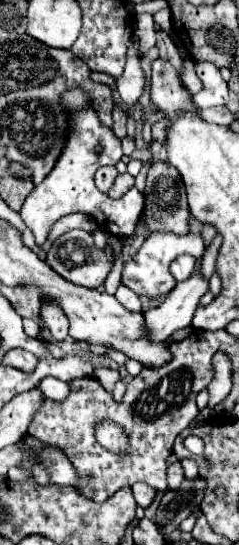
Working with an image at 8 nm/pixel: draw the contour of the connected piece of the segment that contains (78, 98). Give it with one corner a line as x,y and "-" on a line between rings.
81,89
67,91
63,95
63,103
71,111
69,137
67,137
65,149
63,149
61,159
57,161
55,169
25,199
25,203
19,211
23,223
31,229
37,245
43,245
47,241
51,227
57,219
71,215
71,213
85,213
85,215
93,217
101,229
109,231
115,237
131,237
137,231
137,225
139,225
139,219
143,213
143,194
133,186
125,194
125,197
111,199
107,193
101,193
93,181
93,173
101,165
117,165
119,163
119,159
123,157
121,139
117,139
111,129
101,127
101,123
97,123
97,115
93,115
87,95

